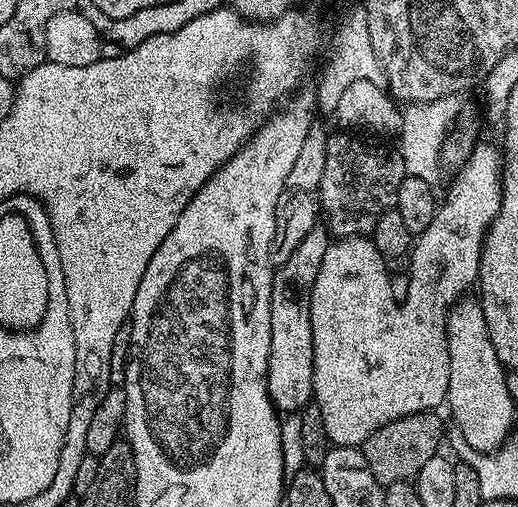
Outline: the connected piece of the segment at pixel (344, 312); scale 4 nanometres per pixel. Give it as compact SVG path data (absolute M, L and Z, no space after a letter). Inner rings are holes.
M477 143L468 156L468 161L455 173L452 180L452 188L458 195L453 200L448 200L439 205L434 222L425 232L419 233L418 239L410 249L410 261L412 260L412 273L408 276L408 293L404 301L399 304L392 293L392 280L388 277L386 261L380 251L374 246L374 242L368 236L341 236L333 239L326 250L326 258L322 258L322 267L318 269L318 278L314 278L314 290L310 298L310 326L312 327L312 341L314 342L314 378L312 379L312 395L314 408L320 411L320 424L324 427L326 435L332 439L333 445L341 448L354 448L363 446L366 438L374 430L386 426L386 422L394 422L398 418L406 418L410 414L418 414L422 410L436 410L447 401L448 379L450 378L450 354L448 353L448 309L457 303L465 295L468 287L477 283L480 275L480 255L484 250L484 236L492 224L492 219L500 209L500 177L502 175L502 152L499 147L492 144ZM432 264L440 264L440 280L432 273Z

